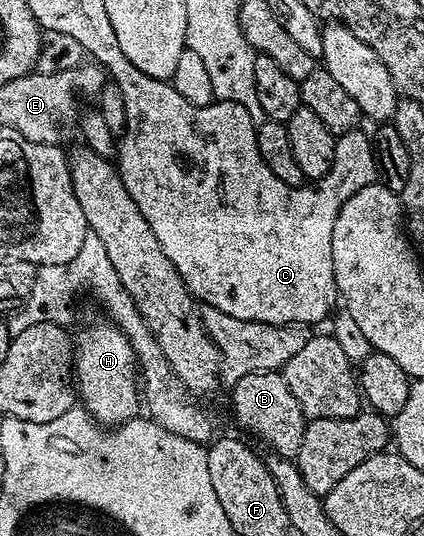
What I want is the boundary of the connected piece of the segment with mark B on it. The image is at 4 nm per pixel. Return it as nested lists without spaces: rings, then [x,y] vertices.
[[[254,372],[245,374],[229,393],[235,420],[247,432],[268,444],[270,451],[293,458],[301,446],[305,417],[297,398],[289,390],[285,378],[279,372]]]

